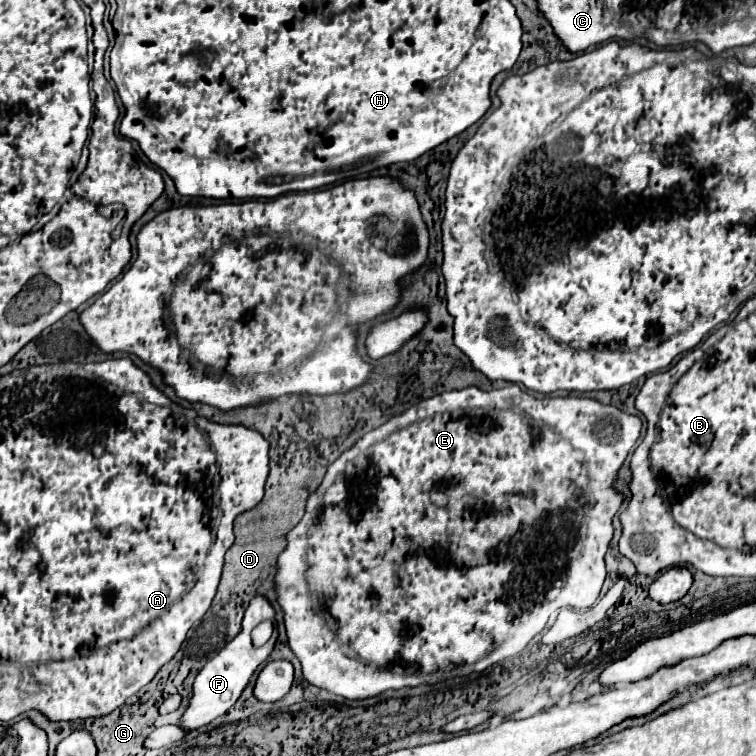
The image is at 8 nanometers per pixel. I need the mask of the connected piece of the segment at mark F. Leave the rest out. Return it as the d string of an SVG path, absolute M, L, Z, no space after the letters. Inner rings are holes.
M256 595L246 613L244 613L244 619L242 619L242 629L240 633L228 643L222 647L222 651L210 659L202 671L198 673L196 681L194 681L194 695L192 695L192 701L188 705L188 709L184 711L182 715L182 725L188 727L188 729L196 729L196 727L202 727L202 725L208 725L212 719L224 715L240 697L240 693L244 691L244 687L248 685L250 677L254 675L254 671L258 669L258 665L262 665L268 655L272 653L274 649L274 643L276 643L276 637L278 637L278 630L276 628L276 619L274 619L274 609L270 607L270 603L266 601L266 597L262 595ZM262 621L272 621L274 625L274 631L272 631L272 637L264 643L264 645L254 645L252 641L252 631L258 623Z

